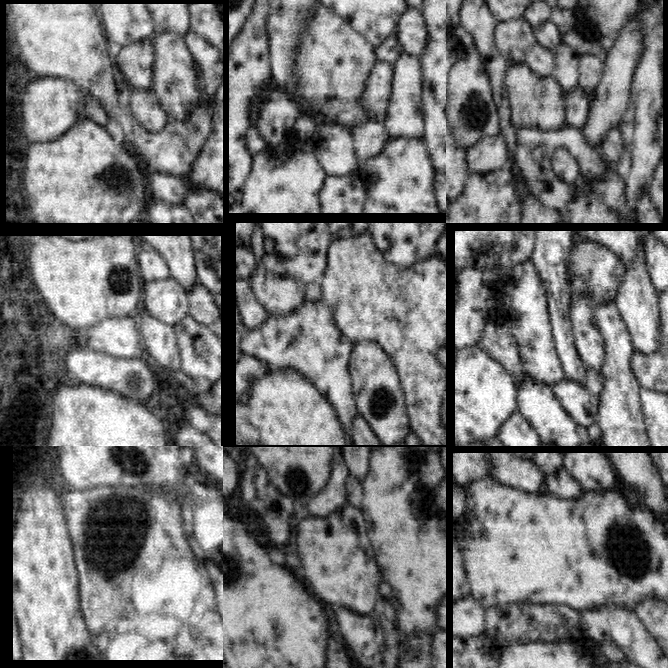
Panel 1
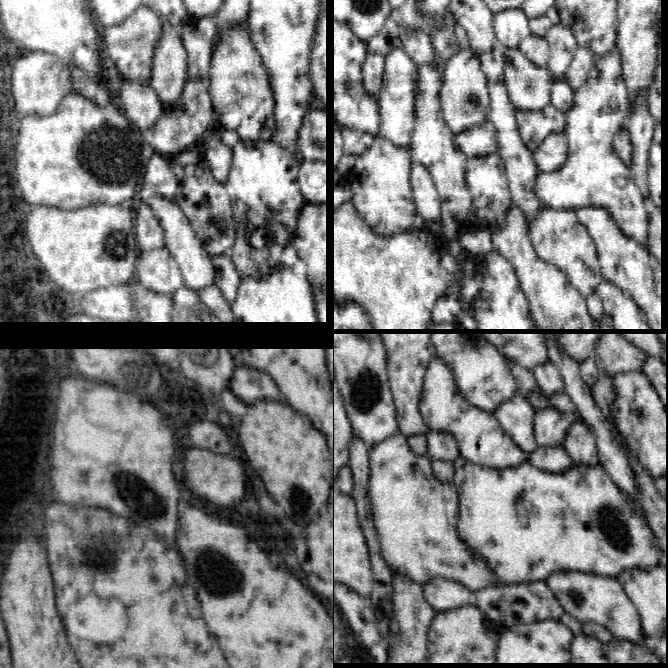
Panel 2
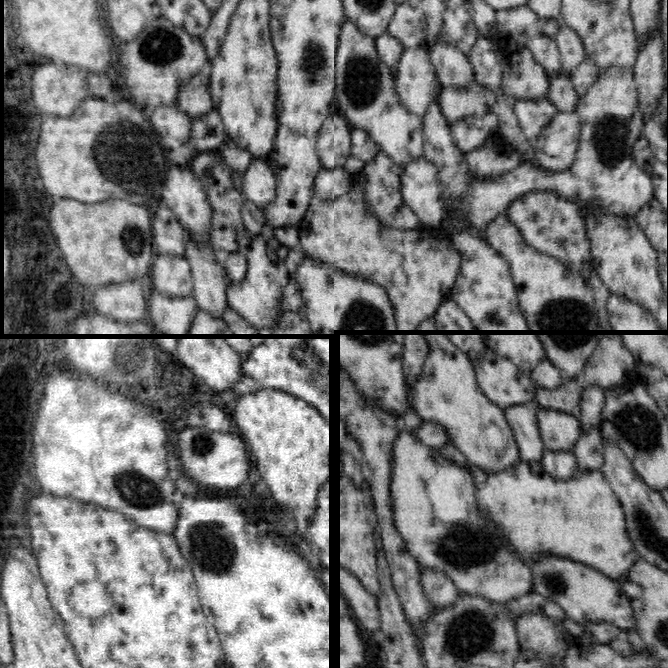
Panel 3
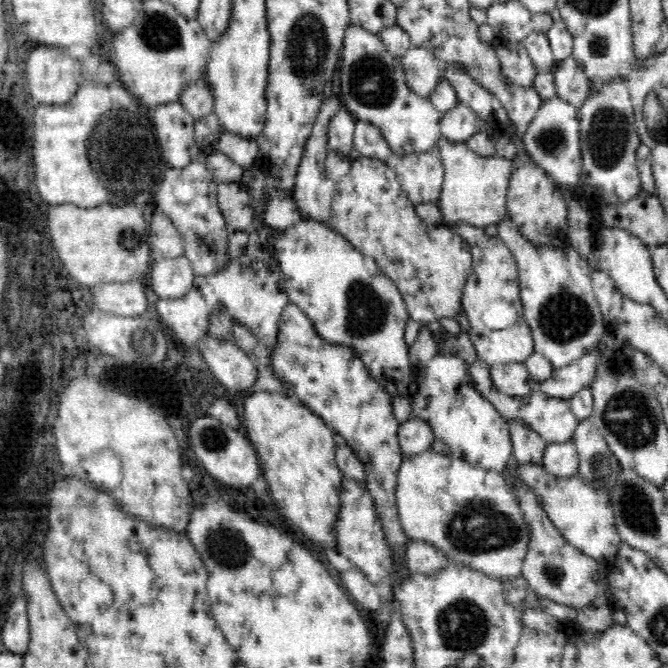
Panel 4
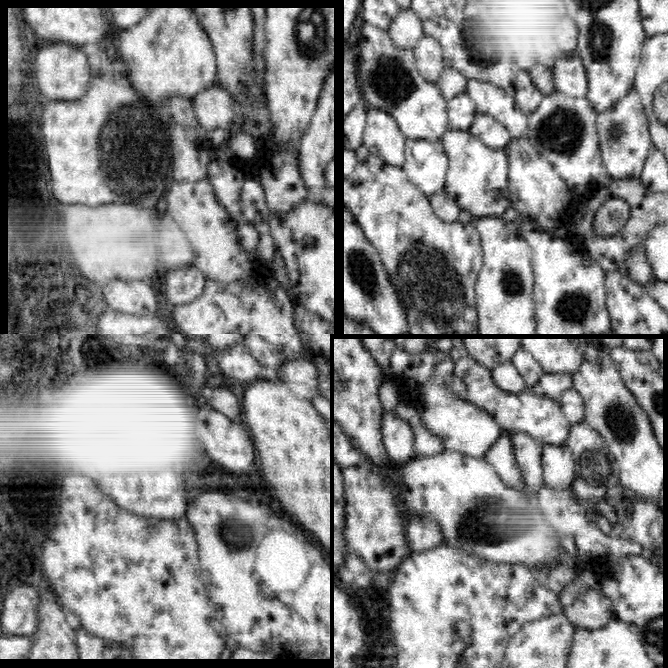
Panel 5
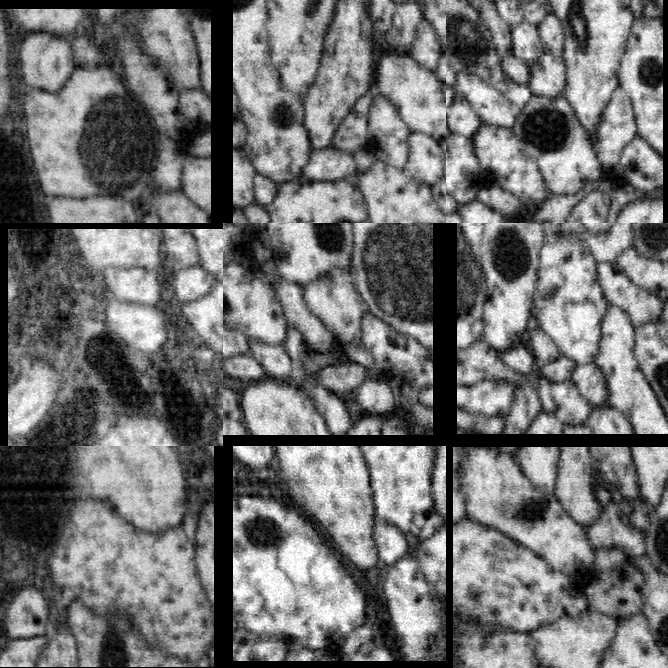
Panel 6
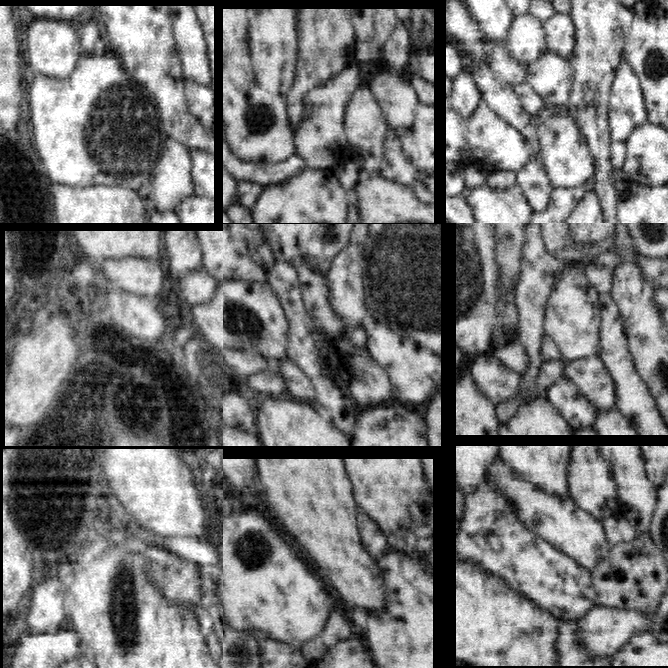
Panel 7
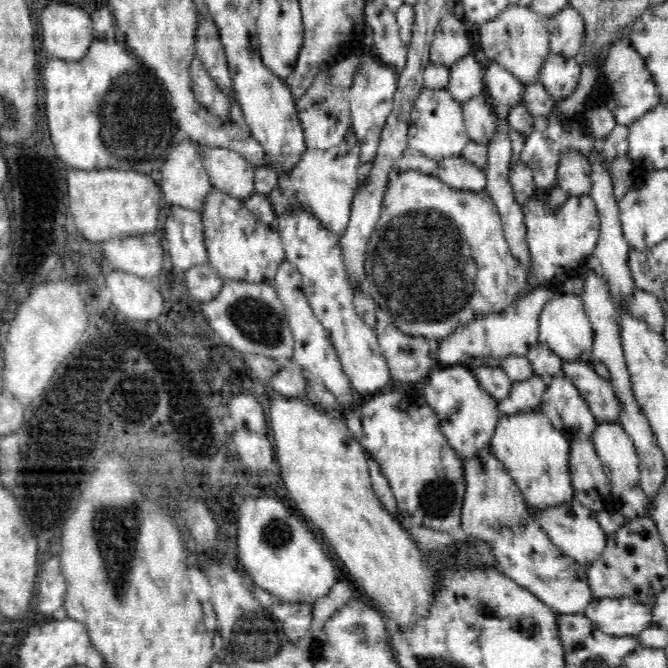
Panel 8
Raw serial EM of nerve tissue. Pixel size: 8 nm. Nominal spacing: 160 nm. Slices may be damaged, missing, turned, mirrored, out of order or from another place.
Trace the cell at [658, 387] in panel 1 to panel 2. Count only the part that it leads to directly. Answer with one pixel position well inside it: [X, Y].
[614, 353]

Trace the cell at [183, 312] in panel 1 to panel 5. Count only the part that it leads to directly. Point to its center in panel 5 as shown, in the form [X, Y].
[184, 285]

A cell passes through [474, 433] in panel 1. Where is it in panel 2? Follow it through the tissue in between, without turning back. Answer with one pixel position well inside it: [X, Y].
[480, 375]

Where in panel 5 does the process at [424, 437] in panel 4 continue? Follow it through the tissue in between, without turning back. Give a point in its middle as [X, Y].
[399, 439]

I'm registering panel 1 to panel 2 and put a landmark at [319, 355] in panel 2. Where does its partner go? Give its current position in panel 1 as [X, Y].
[333, 339]

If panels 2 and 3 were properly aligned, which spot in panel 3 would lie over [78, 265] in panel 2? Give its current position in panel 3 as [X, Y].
[91, 264]

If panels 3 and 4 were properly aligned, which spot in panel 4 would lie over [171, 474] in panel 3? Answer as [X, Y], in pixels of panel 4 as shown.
[181, 469]

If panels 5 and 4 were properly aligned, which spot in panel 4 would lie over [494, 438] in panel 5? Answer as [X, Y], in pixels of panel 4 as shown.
[500, 433]

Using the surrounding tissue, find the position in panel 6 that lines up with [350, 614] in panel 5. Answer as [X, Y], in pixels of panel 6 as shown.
[366, 602]

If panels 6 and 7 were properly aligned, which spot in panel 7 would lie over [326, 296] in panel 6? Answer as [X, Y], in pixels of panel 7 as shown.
[334, 307]

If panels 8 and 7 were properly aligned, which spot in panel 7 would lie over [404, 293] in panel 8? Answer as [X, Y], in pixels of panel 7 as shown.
[399, 293]

